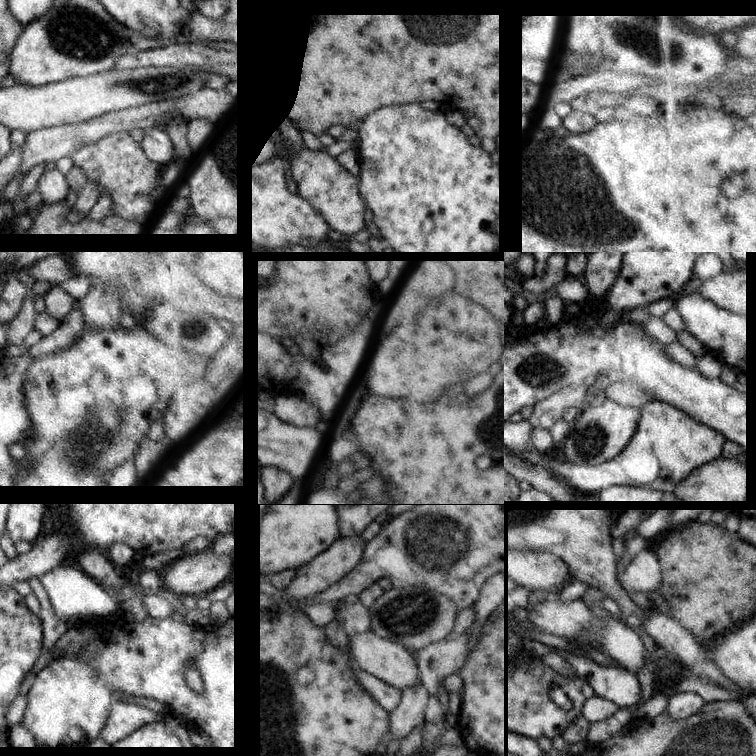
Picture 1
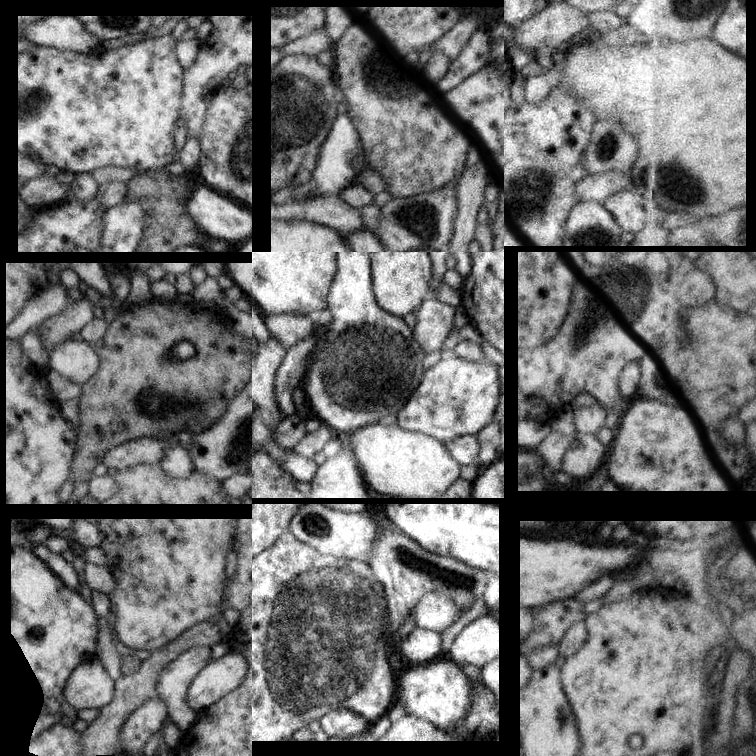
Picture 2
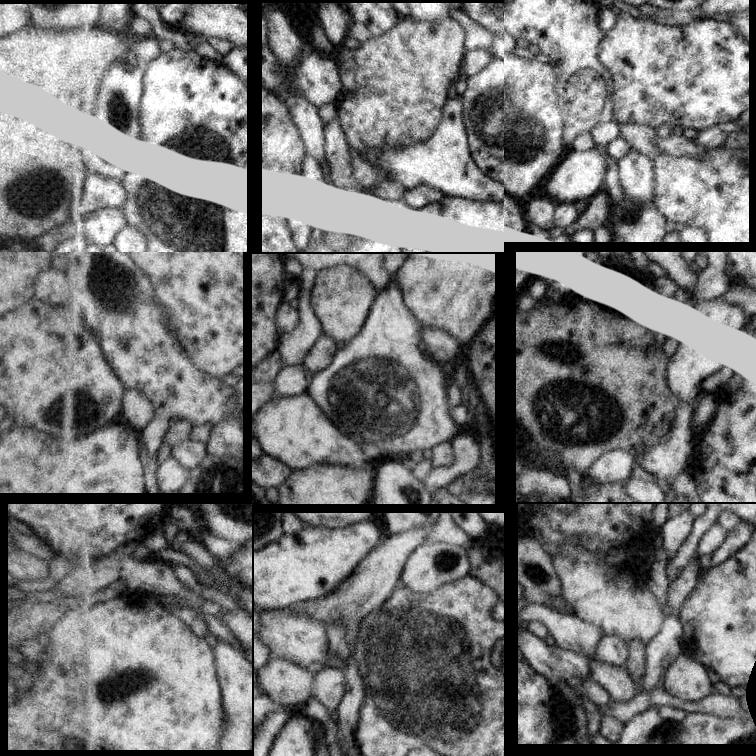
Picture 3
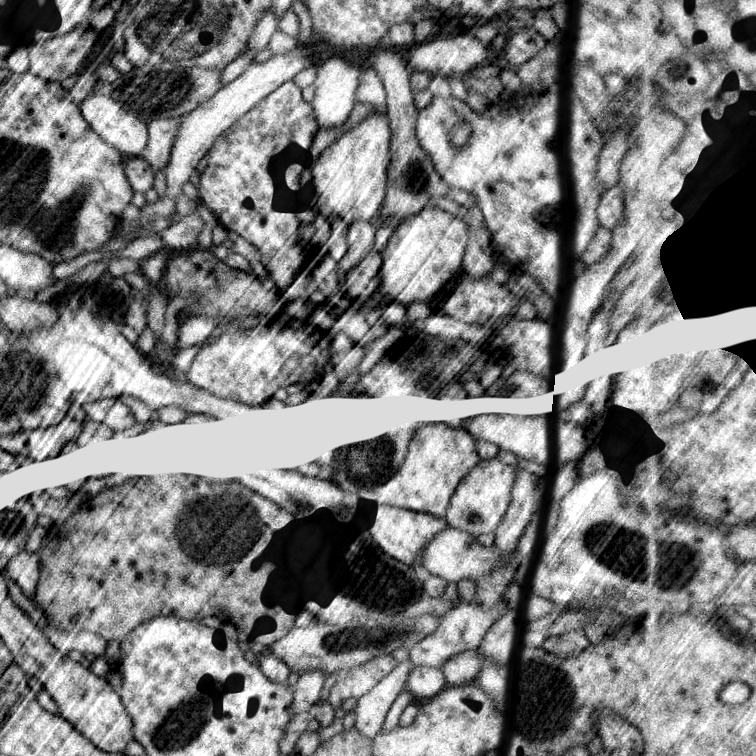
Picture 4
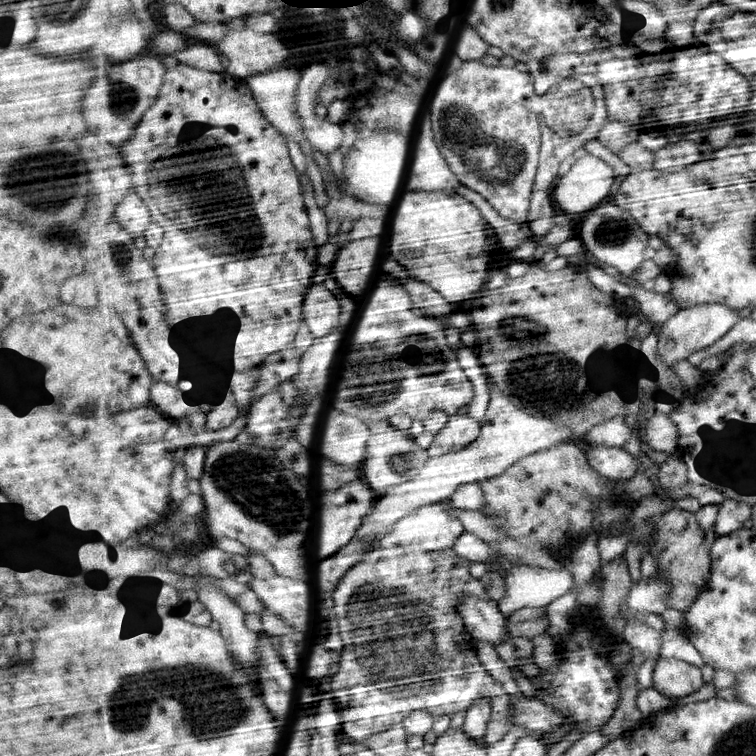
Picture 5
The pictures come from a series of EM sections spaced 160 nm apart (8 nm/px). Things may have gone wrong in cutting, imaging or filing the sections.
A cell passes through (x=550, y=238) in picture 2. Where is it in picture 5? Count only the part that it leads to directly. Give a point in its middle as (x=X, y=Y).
(x=239, y=251)

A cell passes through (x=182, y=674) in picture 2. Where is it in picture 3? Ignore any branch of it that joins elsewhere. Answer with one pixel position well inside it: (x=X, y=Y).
(x=569, y=633)

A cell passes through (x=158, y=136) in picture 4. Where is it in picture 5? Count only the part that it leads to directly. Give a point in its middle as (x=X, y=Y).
(x=610, y=234)

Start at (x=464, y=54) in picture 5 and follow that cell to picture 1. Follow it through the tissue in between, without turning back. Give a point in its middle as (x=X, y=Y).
(x=23, y=521)

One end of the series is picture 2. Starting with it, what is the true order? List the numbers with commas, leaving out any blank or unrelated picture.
2, 3, 5, 1, 4

